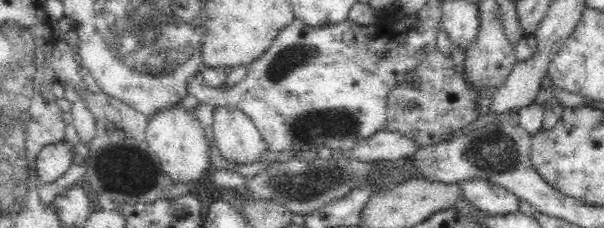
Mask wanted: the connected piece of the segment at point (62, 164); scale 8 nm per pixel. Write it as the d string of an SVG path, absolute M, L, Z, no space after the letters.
M64 140L44 146L36 156L33 166L41 185L56 182L61 178L74 163L73 157L71 144Z

